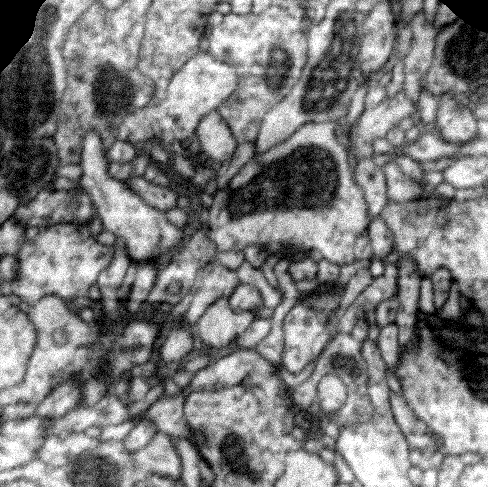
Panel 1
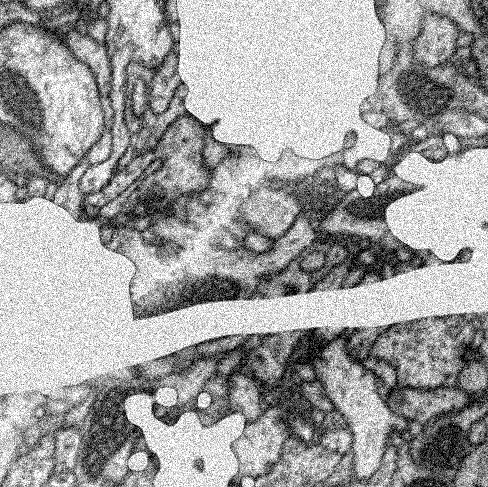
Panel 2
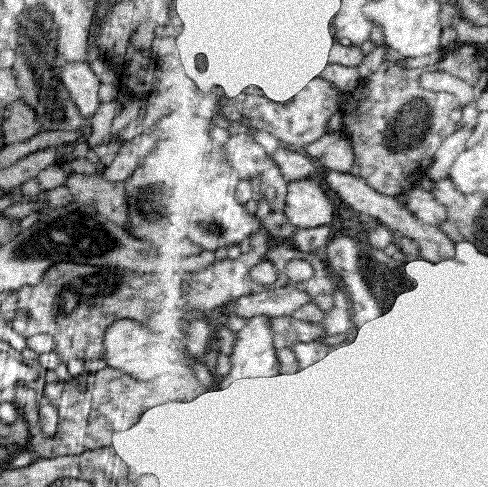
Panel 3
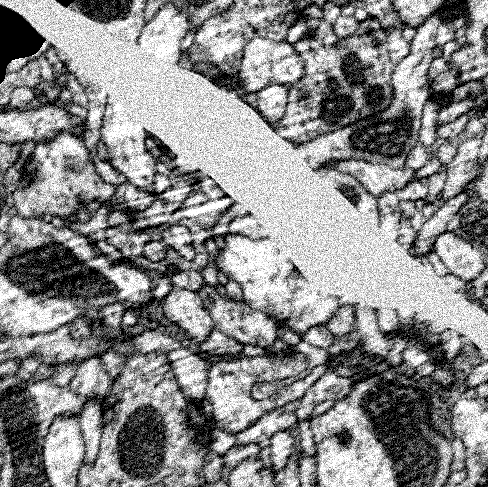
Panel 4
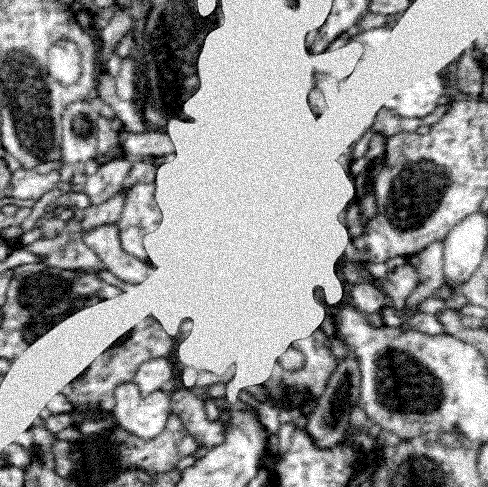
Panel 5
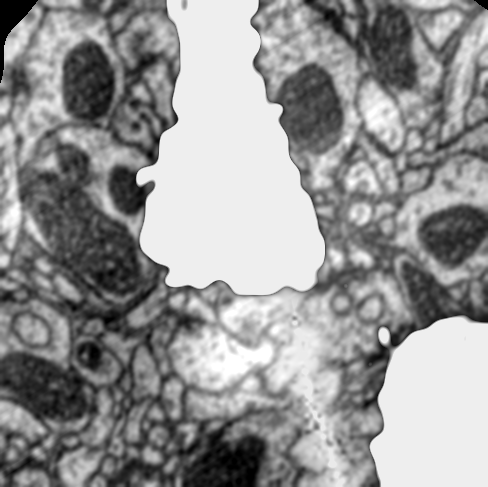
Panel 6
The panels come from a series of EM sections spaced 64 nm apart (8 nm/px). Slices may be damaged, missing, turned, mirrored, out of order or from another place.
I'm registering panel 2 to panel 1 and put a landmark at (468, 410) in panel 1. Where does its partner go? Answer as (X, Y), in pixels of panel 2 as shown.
(35, 66)

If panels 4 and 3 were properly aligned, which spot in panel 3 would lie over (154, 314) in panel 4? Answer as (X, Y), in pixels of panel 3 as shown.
(343, 217)

